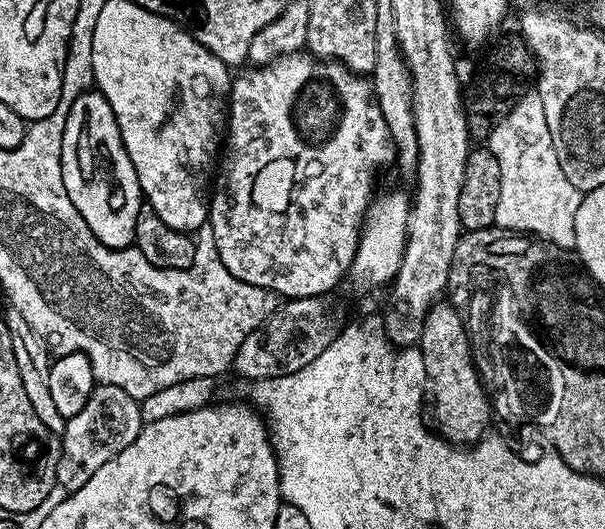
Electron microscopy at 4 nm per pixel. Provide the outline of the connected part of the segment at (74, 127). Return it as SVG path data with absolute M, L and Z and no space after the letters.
M97 89L82 91L69 109L65 133L61 137L61 177L70 188L87 222L106 243L132 246L139 207L145 203L137 173L121 141L113 105Z

